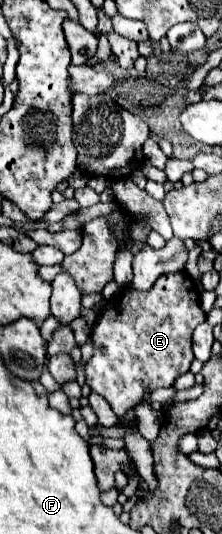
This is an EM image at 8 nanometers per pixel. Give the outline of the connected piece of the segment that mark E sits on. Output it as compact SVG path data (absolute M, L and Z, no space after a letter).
M187 272L163 274L147 292L125 288L121 298L103 308L93 326L95 354L85 366L87 384L109 402L117 418L123 418L141 400L141 384L149 390L169 388L177 376L189 370L195 358L191 336L203 322L205 312L199 306L195 282Z

